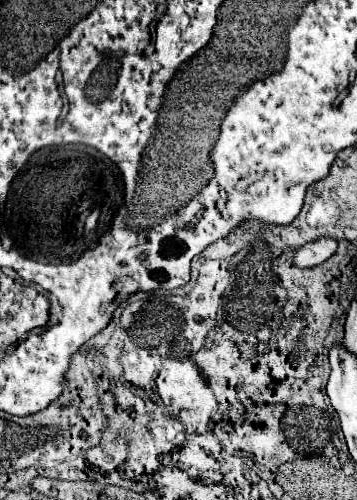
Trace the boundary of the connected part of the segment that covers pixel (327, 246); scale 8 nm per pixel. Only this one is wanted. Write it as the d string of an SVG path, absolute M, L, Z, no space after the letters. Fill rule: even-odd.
M319 238L317 242L305 244L295 254L295 264L299 268L315 268L321 262L329 260L337 252L337 242L331 238Z

